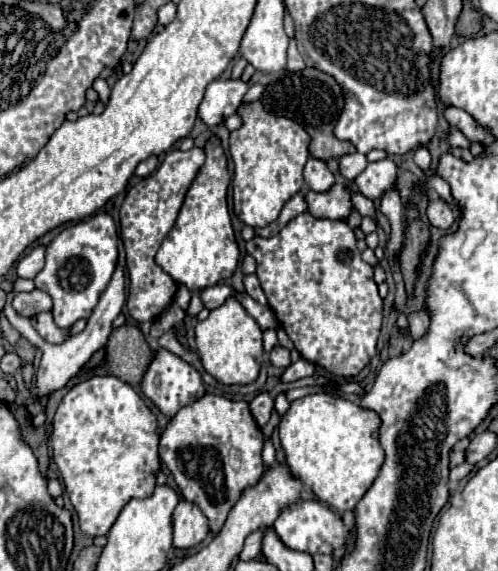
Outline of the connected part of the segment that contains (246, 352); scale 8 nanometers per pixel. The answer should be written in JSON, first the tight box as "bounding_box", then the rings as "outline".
{"bounding_box":[195,297,263,385],"outline":[[[229,297],[221,307],[213,309],[205,321],[197,323],[195,335],[197,355],[207,373],[211,373],[217,381],[225,385],[245,385],[257,379],[259,363],[263,359],[261,329],[257,327],[255,319],[245,311],[239,299]]]}

